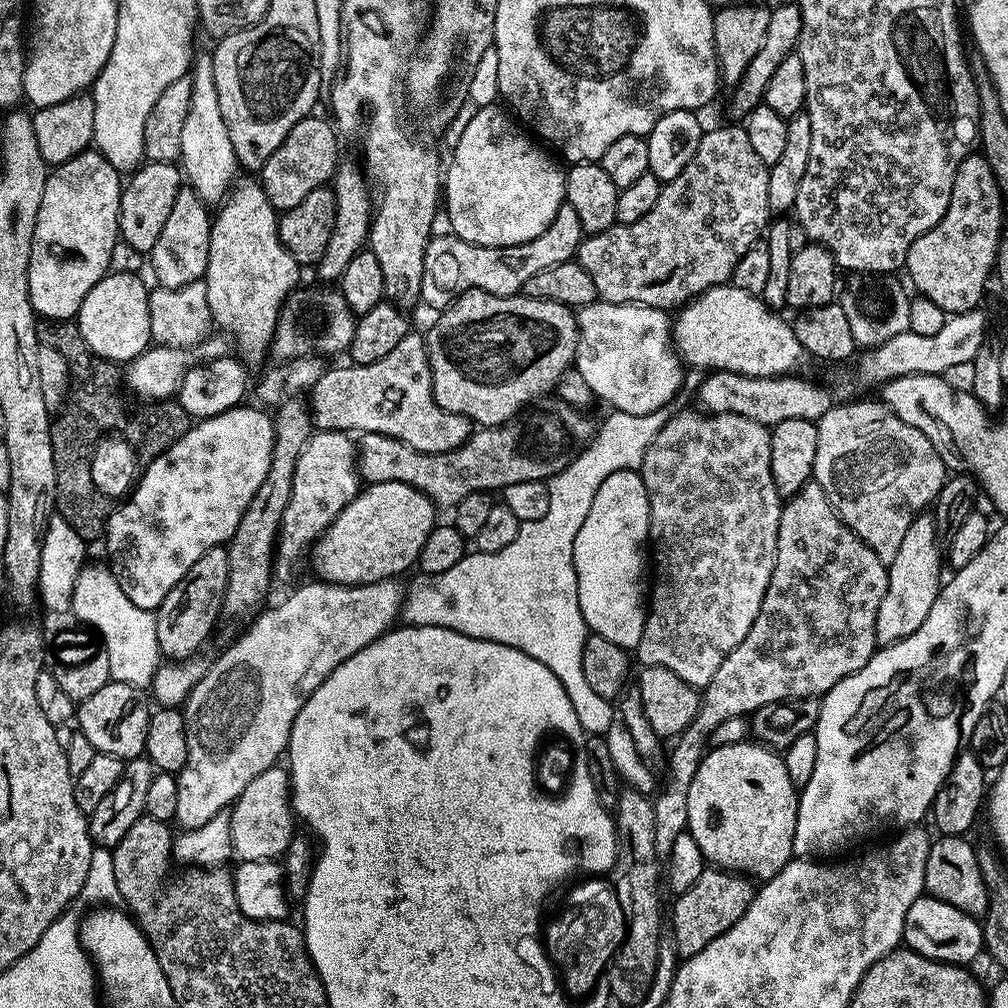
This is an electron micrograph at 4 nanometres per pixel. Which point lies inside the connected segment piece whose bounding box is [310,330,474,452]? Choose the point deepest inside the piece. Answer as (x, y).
(393, 397)

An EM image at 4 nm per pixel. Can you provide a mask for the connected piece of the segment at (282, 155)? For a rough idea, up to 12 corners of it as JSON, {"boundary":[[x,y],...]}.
{"boundary":[[309,114],[258,173],[277,213],[325,187],[337,129]]}

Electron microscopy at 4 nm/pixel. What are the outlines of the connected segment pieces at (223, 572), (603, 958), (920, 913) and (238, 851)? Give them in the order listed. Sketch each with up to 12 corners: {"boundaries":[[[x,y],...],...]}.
{"boundaries":[[[227,547],[206,550],[156,609],[161,657],[187,660],[221,619]],[[584,878],[542,944],[565,996],[588,998],[624,941],[611,879]],[[922,894],[903,943],[928,960],[968,966],[984,952],[977,917]],[[262,770],[231,805],[237,861],[293,843],[290,777]]]}

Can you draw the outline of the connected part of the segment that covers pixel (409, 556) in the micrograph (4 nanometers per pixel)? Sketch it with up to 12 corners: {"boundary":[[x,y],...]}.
{"boundary":[[406,482],[361,487],[310,549],[326,584],[403,577],[438,523]]}

